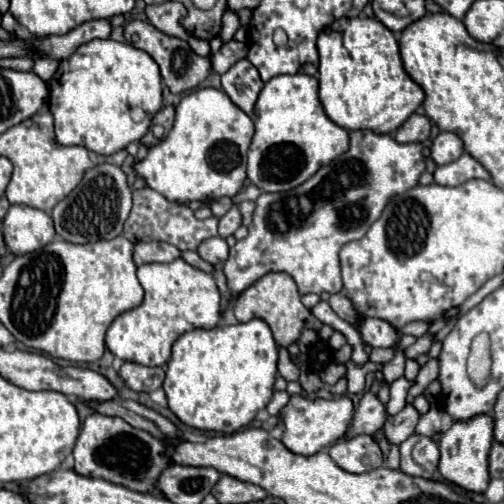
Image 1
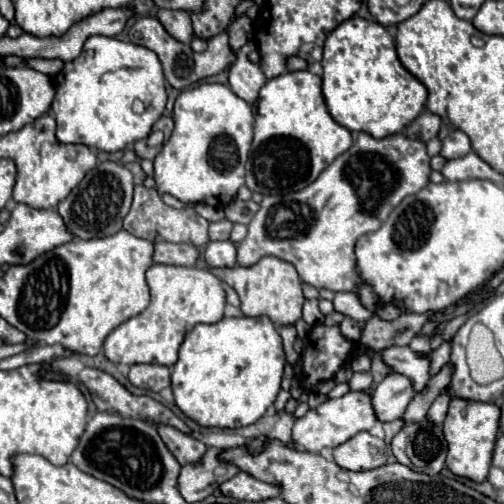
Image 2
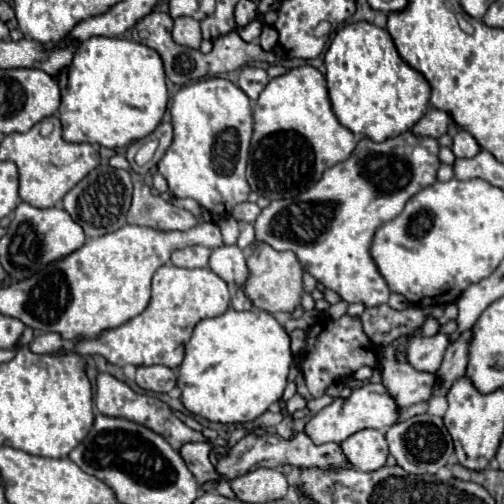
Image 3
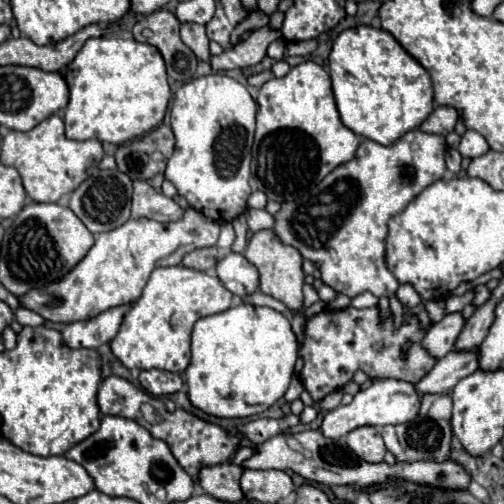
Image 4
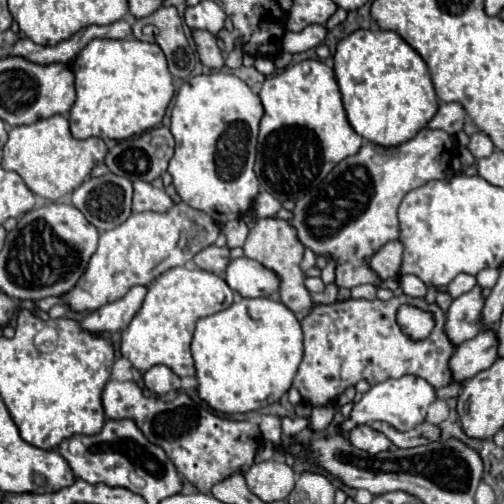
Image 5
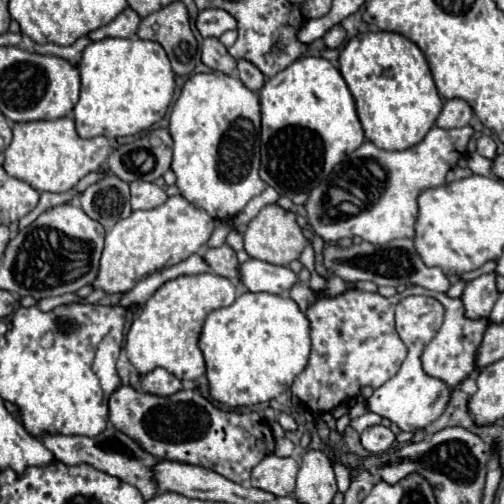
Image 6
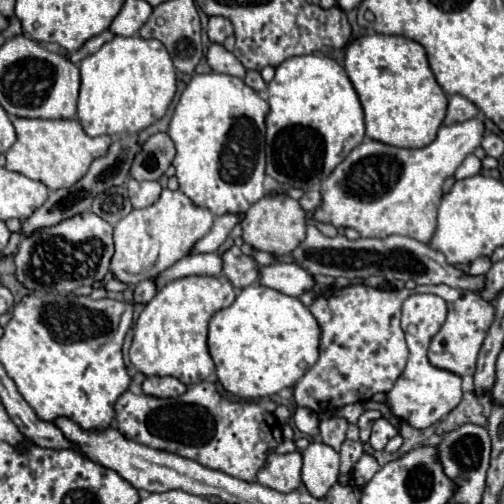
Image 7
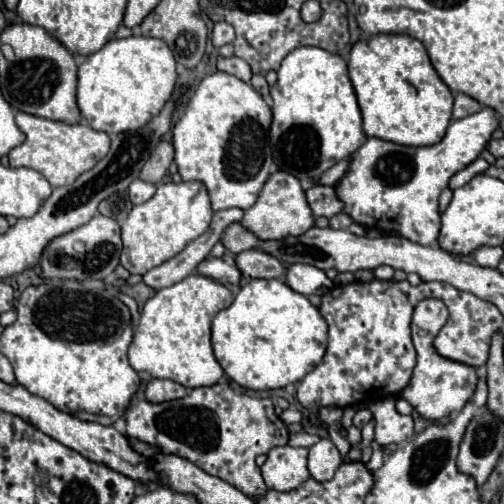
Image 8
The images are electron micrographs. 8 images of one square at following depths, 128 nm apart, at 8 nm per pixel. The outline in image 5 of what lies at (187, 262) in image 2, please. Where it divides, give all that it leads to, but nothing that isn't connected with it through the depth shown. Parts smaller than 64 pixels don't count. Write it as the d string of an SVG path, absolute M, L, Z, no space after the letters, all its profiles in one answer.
M208 246L208 248L200 250L192 260L194 260L194 264L196 264L198 268L220 276L220 274L226 270L226 264L230 262L230 254L228 254L228 248Z

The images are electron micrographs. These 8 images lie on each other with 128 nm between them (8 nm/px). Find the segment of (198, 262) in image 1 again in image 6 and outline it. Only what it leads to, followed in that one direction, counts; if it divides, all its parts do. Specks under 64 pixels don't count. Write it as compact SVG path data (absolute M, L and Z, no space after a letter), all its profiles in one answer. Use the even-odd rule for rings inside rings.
M268 204L260 210L260 214L250 220L248 230L244 232L244 250L250 258L266 260L270 264L290 264L292 260L298 260L302 250L306 246L306 238L302 236L302 230L296 224L294 212L286 212L276 204ZM296 282L296 284L292 286L292 290L290 290L290 298L298 304L298 308L300 308L302 312L306 312L308 306L310 306L310 302L314 302L318 296L316 296L314 290L310 290L308 286L304 286L302 282Z

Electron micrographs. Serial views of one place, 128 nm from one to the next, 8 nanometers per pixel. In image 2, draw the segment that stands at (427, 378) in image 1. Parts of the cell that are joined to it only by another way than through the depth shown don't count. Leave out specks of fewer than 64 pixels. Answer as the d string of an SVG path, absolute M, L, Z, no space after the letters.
M444 342L440 348L432 350L430 352L430 376L436 376L446 364L448 364L448 358L450 358L450 342Z

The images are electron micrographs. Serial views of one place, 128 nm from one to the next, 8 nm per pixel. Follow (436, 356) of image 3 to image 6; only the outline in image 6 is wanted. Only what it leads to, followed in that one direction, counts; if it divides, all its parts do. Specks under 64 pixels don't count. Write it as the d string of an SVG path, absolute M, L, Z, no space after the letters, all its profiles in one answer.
M490 272L490 274L484 274L484 276L476 278L474 282L470 282L464 288L460 300L464 304L464 316L466 318L470 318L470 320L488 318L494 302L498 300L496 274Z

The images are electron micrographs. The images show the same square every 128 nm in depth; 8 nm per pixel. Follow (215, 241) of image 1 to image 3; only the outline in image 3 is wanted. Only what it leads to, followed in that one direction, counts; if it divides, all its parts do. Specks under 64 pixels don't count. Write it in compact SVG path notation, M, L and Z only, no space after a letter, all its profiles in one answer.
M220 246L210 254L210 270L216 272L224 282L242 286L248 278L246 258L238 246Z

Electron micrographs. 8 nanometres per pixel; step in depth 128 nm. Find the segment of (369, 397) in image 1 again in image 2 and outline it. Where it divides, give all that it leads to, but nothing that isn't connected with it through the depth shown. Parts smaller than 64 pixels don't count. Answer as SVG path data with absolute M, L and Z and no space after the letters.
M390 372L372 392L372 408L378 422L392 422L400 418L414 394L412 382L406 376Z

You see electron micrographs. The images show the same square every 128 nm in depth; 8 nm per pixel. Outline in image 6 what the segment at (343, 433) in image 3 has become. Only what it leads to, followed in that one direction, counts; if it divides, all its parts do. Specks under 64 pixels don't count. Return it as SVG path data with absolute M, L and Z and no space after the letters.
M410 354L404 360L398 374L374 390L374 394L366 402L366 408L368 412L388 418L400 430L414 432L414 430L424 430L428 424L432 424L444 412L448 400L450 400L450 388L442 380L426 376L420 358L416 354Z

